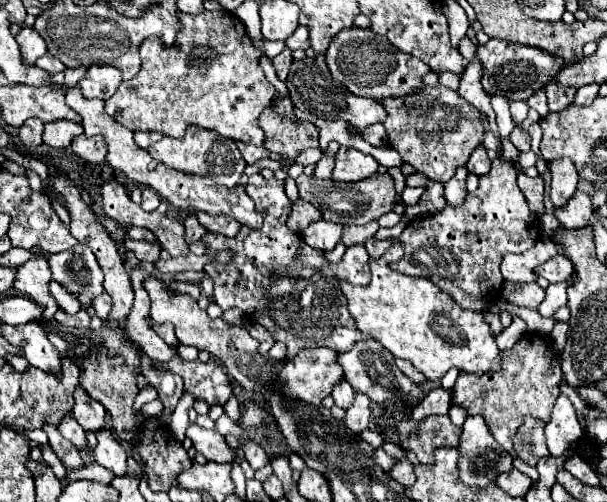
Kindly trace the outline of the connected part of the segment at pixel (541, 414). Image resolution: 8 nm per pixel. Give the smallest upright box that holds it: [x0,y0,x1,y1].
[452,334,560,450]

